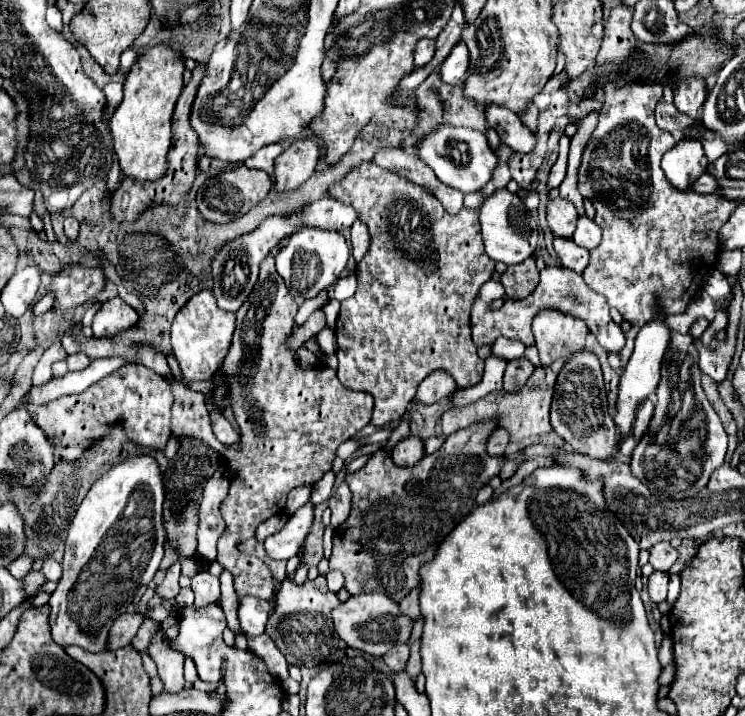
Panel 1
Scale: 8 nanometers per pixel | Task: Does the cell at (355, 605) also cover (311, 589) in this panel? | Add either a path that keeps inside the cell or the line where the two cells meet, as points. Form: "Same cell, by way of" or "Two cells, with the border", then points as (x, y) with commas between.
Two cells, with the border (341, 603), (337, 608), (334, 608), (334, 610), (332, 610), (331, 617), (334, 625), (334, 630), (338, 633), (338, 636), (347, 644), (347, 647)

